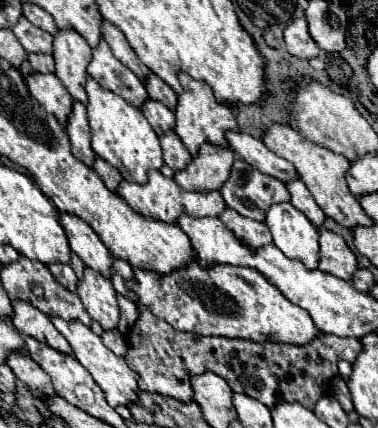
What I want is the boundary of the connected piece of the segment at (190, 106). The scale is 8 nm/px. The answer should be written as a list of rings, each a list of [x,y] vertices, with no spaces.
[[[178,72],[178,80],[184,88],[182,94],[178,94],[178,104],[176,104],[176,126],[174,132],[180,136],[180,140],[184,142],[184,146],[188,148],[190,154],[196,154],[196,150],[200,148],[200,144],[204,142],[212,142],[212,144],[220,144],[220,146],[228,146],[224,132],[226,130],[238,130],[236,118],[230,110],[228,104],[222,104],[214,98],[212,88],[206,82],[194,80],[192,76],[188,76],[186,72]]]

